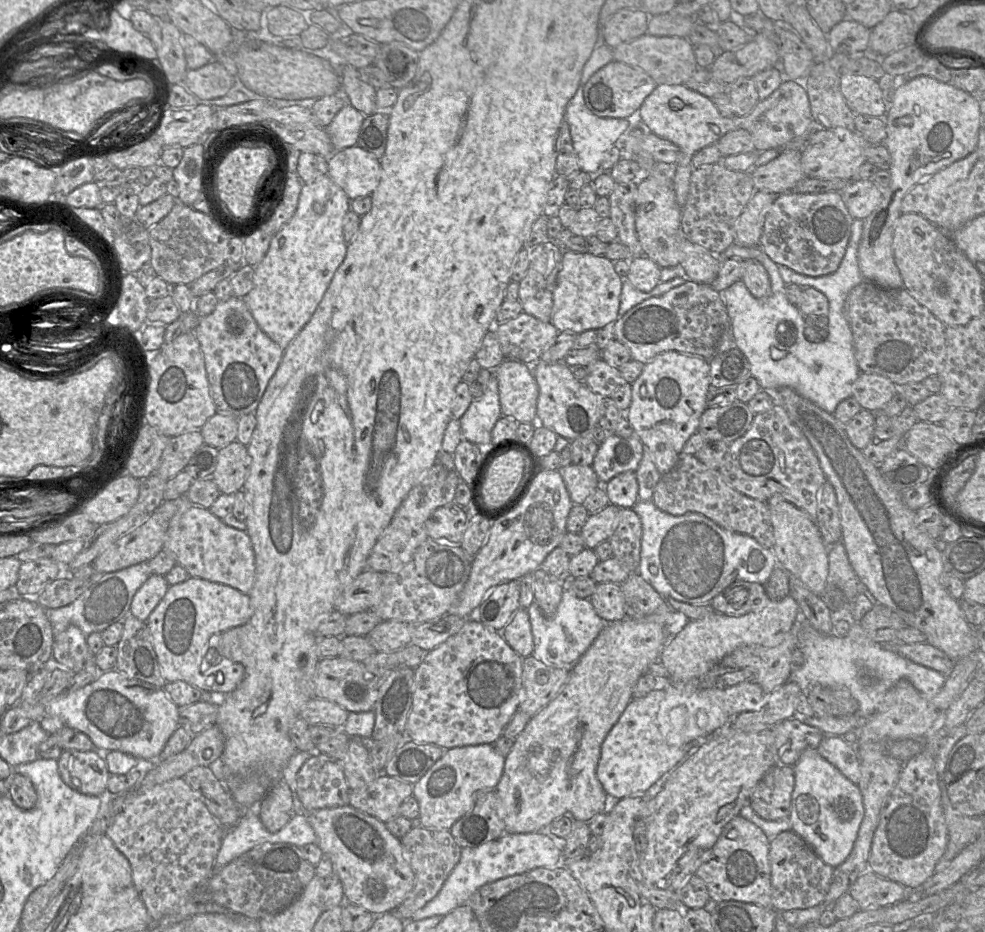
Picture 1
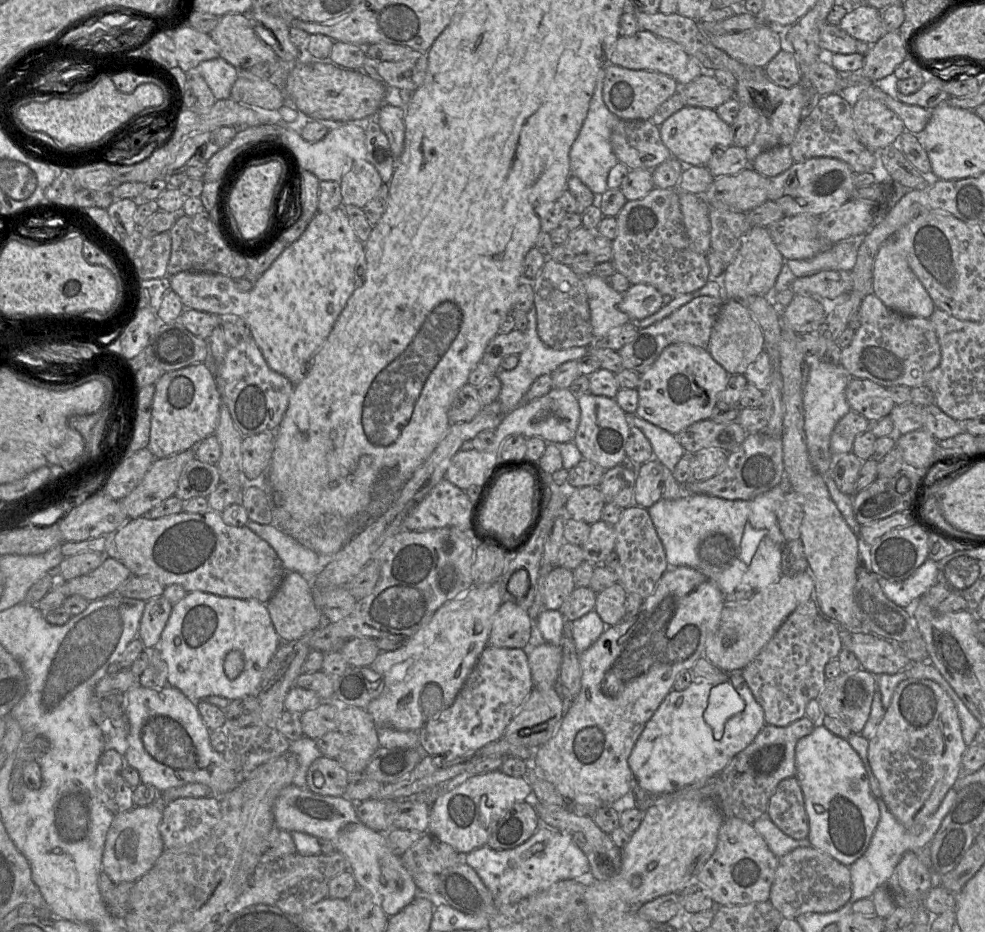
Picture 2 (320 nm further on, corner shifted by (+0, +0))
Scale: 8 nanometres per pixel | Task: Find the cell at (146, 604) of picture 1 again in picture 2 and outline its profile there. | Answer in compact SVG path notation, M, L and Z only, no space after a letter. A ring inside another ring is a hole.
M164 595L146 601L137 636L146 648L158 647L172 608Z

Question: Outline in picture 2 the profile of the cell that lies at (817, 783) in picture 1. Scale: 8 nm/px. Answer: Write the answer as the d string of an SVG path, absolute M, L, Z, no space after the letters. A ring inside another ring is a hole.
M815 726L812 732L800 738L795 749L796 775L803 792L808 816L809 844L840 863L850 866L867 850L880 819L877 799L872 794L864 764L849 742L830 732L824 726Z

